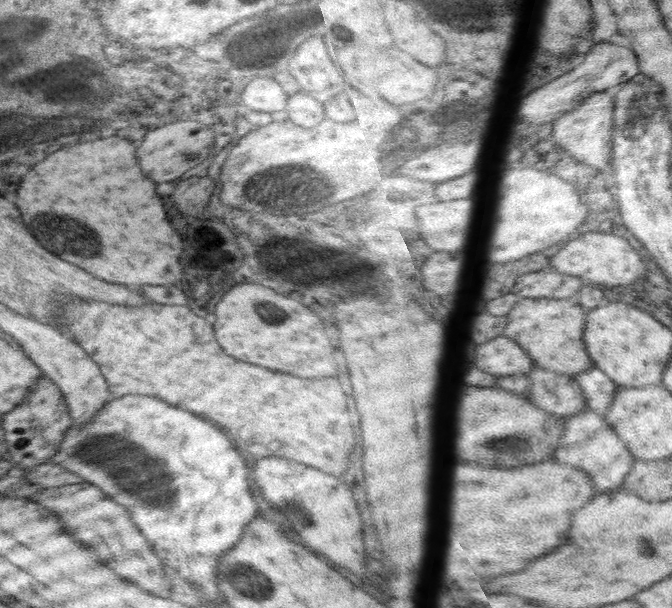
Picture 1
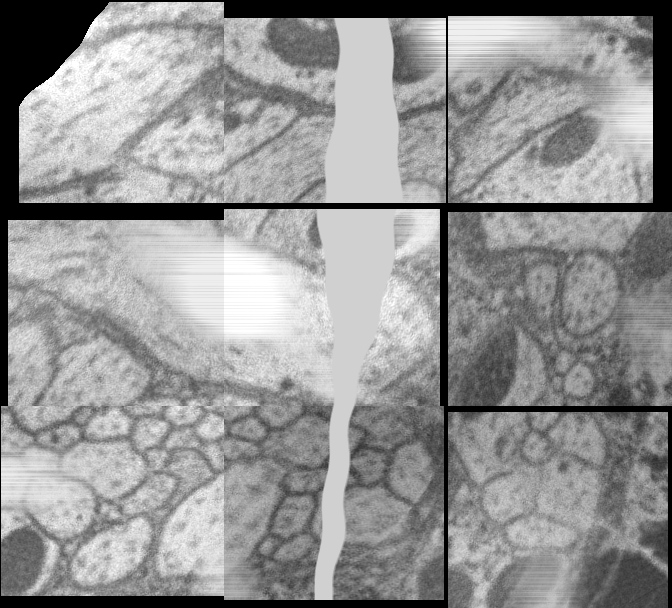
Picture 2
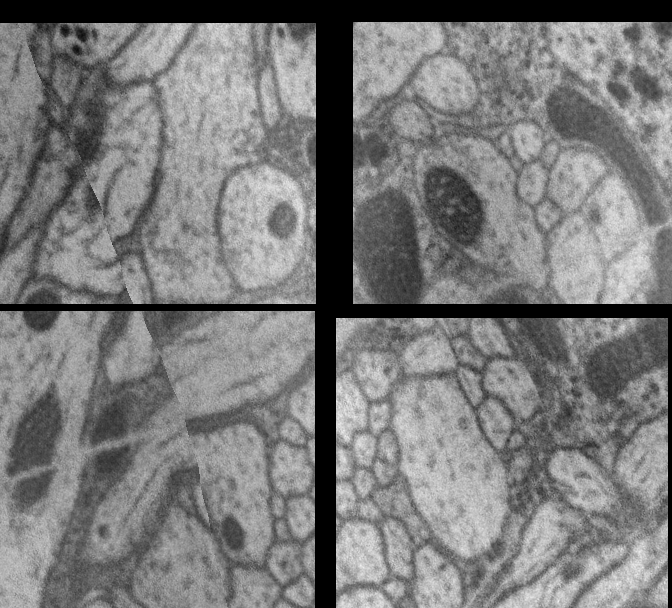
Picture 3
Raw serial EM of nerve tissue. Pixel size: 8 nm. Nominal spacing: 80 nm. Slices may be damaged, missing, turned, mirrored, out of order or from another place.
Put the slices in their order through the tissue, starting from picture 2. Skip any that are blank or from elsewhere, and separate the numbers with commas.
2, 1, 3

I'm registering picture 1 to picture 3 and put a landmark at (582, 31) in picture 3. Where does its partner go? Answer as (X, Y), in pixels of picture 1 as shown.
(168, 8)

